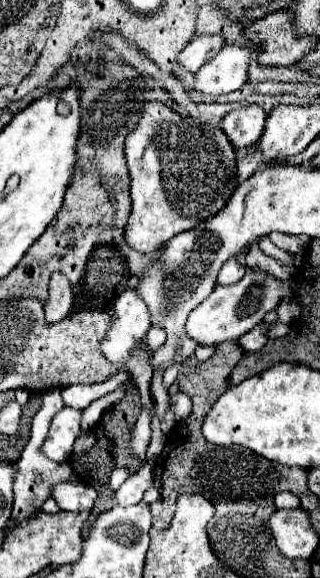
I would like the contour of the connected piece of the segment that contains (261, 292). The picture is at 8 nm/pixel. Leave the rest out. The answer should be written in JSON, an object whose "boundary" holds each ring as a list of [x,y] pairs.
{"boundary":[[[246,272],[246,276],[234,286],[216,286],[214,292],[190,312],[186,320],[186,334],[198,346],[216,346],[222,342],[238,340],[242,334],[260,324],[264,314],[274,310],[282,298],[292,298],[292,288],[294,282],[282,282],[266,272]]]}

